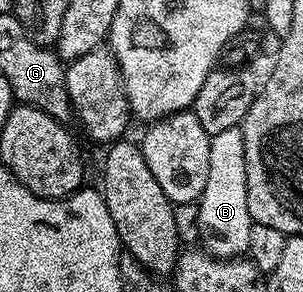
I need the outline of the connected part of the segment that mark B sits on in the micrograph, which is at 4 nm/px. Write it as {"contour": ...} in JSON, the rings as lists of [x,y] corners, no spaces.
{"contour":[[[239,127],[228,128],[228,132],[213,135],[208,152],[208,184],[204,184],[204,192],[196,203],[198,209],[198,226],[202,229],[202,242],[207,254],[216,258],[241,258],[248,248],[248,232],[250,231],[250,213],[248,212],[248,176],[244,164],[244,136]]]}

